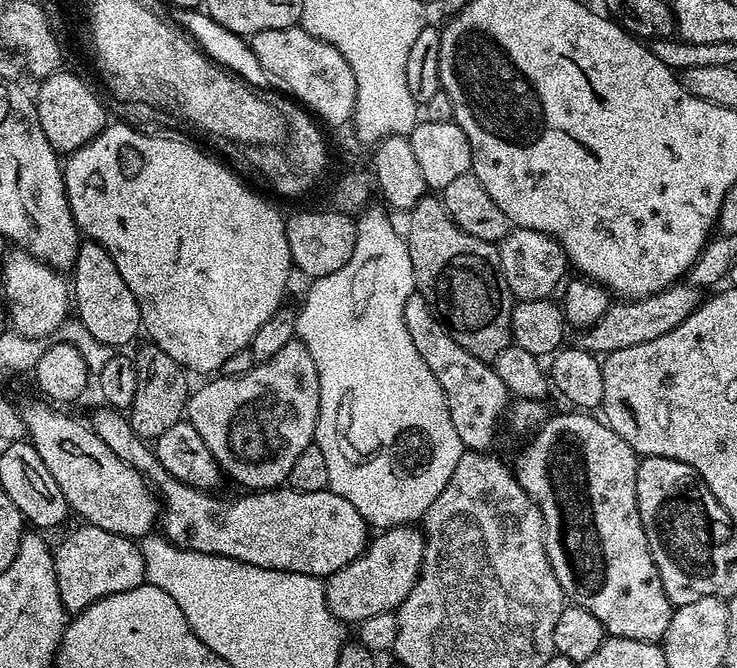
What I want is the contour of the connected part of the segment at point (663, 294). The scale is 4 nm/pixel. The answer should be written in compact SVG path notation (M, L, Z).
M677 282L641 300L621 299L609 303L606 314L602 314L594 326L579 333L579 347L593 354L607 354L614 350L626 350L626 346L642 346L642 342L654 342L654 338L662 338L662 334L670 334L674 326L686 322L686 318L694 314L701 302L702 292L697 285Z

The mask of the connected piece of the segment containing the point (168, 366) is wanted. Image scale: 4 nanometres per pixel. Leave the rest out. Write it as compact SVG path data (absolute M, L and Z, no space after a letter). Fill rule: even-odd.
M148 342L145 345L134 356L138 385L128 417L134 432L146 442L152 442L185 417L192 388L188 386L189 375L180 364L156 344Z

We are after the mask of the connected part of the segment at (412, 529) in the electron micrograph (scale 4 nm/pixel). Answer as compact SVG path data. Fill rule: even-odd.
M410 524L389 526L369 539L368 547L362 555L354 558L342 570L324 580L324 593L328 608L334 618L348 626L358 626L363 620L374 618L374 614L395 612L403 600L414 590L414 582L420 576L420 567L424 561L424 534L419 527Z

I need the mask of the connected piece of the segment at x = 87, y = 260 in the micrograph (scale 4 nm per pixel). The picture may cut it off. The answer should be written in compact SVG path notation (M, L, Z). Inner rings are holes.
M85 239L81 243L74 271L70 276L70 292L74 297L74 312L80 324L98 338L98 342L108 345L113 350L120 350L136 335L141 335L140 307L126 286L122 274L118 274L118 266L114 266L114 258L100 244L99 240Z

